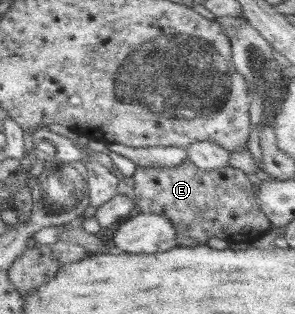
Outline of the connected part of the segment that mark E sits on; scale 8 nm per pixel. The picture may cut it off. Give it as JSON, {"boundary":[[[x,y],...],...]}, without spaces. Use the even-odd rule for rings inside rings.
{"boundary":[[[186,159],[174,167],[136,167],[132,179],[134,189],[127,195],[141,212],[164,215],[175,227],[176,246],[199,246],[209,238],[245,240],[260,239],[272,223],[255,198],[258,186],[246,174],[230,165],[221,170],[204,171]]]}

